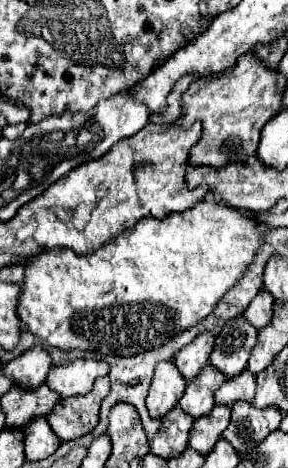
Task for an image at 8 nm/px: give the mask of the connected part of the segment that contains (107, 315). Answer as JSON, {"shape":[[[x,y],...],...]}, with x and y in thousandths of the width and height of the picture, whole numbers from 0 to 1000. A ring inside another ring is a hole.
{"shape":[[[688,429],[667,447],[646,447],[632,455],[597,455],[569,468],[528,468],[528,464],[500,464],[486,468],[458,489],[417,498],[396,515],[368,519],[361,528],[333,532],[313,545],[264,545],[243,532],[215,532],[215,536],[153,536],[146,545],[132,545],[125,553],[97,558],[90,566],[90,596],[76,609],[76,626],[69,626],[69,656],[63,656],[63,677],[69,686],[97,699],[97,707],[111,707],[125,720],[139,720],[153,733],[201,741],[208,750],[243,750],[243,746],[278,746],[278,750],[333,750],[347,759],[472,759],[472,754],[500,754],[521,750],[535,741],[556,741],[569,733],[583,733],[583,724],[604,724],[625,707],[646,707],[653,699],[674,699],[681,690],[694,690],[701,682],[715,682],[750,647],[778,635],[778,626],[813,613],[813,605],[861,579],[861,566],[882,558],[889,536],[910,528],[917,519],[917,481],[889,468],[882,455],[847,455],[833,447],[750,434],[750,429]]]}

